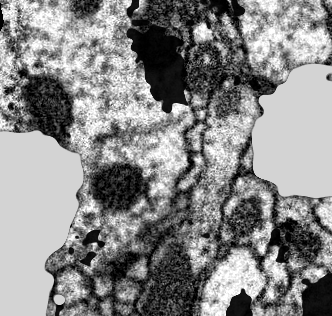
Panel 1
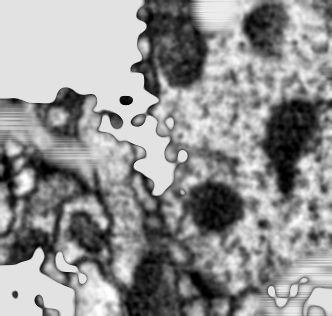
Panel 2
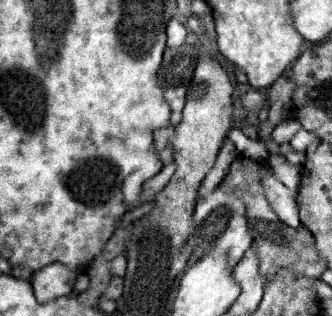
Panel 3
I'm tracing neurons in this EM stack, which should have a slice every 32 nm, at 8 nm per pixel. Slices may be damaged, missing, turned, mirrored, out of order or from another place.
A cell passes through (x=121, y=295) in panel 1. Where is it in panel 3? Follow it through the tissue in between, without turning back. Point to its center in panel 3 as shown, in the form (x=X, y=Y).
(x=115, y=287)

